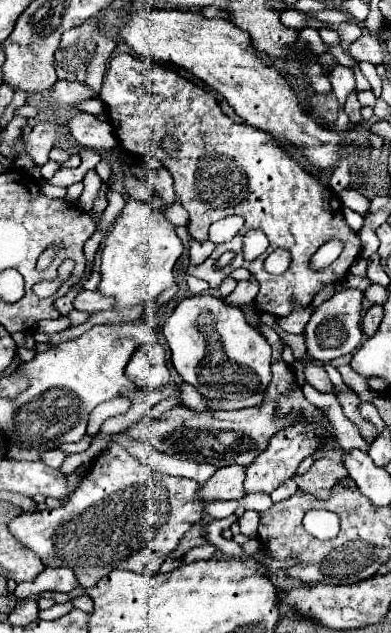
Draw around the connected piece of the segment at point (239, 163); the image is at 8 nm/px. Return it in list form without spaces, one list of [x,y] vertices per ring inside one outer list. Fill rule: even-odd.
[[[120,53],[120,55],[110,59],[108,71],[104,75],[104,85],[100,89],[100,99],[106,103],[106,113],[108,113],[108,119],[112,119],[112,127],[116,131],[120,147],[124,151],[128,151],[130,155],[138,155],[138,157],[140,155],[154,155],[154,157],[158,157],[162,161],[162,165],[172,173],[176,195],[180,197],[180,203],[184,205],[184,209],[190,213],[188,229],[190,229],[190,235],[194,239],[206,241],[208,239],[208,227],[214,221],[220,221],[224,217],[228,217],[228,215],[244,217],[244,227],[240,229],[238,237],[234,237],[228,243],[216,245],[214,253],[202,265],[188,267],[188,275],[200,277],[212,289],[216,289],[218,283],[226,275],[230,275],[230,271],[234,271],[238,267],[246,268],[260,281],[260,289],[254,300],[254,307],[260,313],[270,313],[278,318],[290,315],[290,311],[292,311],[290,299],[292,297],[300,305],[306,307],[306,305],[312,303],[314,295],[322,287],[326,287],[328,283],[342,283],[348,269],[358,259],[362,243],[358,241],[358,235],[348,227],[348,223],[346,223],[346,219],[342,215],[342,203],[338,201],[334,191],[324,187],[314,175],[306,173],[296,161],[292,161],[286,155],[286,151],[274,141],[274,137],[270,133],[254,129],[254,127],[250,127],[246,123],[236,125],[230,117],[226,117],[220,111],[220,105],[218,105],[218,101],[214,101],[214,95],[210,91],[204,91],[202,87],[198,87],[192,81],[180,77],[178,73],[166,69],[164,65],[156,63],[154,59],[146,59],[146,57],[138,57],[138,55],[130,55],[130,53]],[[166,135],[176,137],[178,153],[168,155],[162,149],[162,139]],[[248,229],[262,229],[266,233],[266,237],[270,239],[270,249],[251,262],[244,261],[244,257],[242,257],[242,239],[244,239],[244,233]],[[330,239],[340,239],[344,249],[342,249],[340,257],[332,265],[328,265],[326,269],[314,271],[308,263],[310,263],[312,255]],[[278,247],[290,251],[292,263],[282,275],[270,275],[270,273],[262,269],[262,263],[264,263],[266,255],[272,253]],[[226,251],[234,253],[232,263],[226,265],[224,269],[216,269],[216,261]]]

